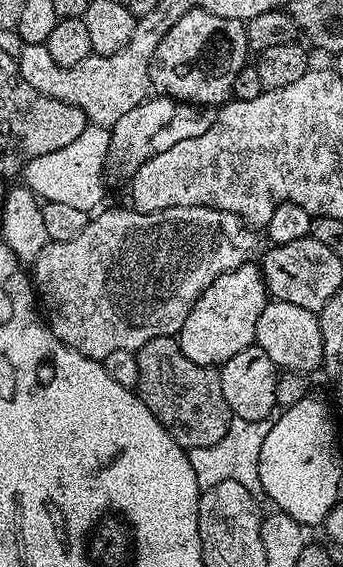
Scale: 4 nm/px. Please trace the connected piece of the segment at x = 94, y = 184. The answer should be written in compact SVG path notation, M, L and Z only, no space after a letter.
M86 124L83 135L67 143L67 147L59 147L59 151L47 151L47 155L39 155L25 164L24 188L42 202L67 203L71 207L79 207L79 211L89 213L96 210L105 197L105 164L108 154L109 129L104 125Z

